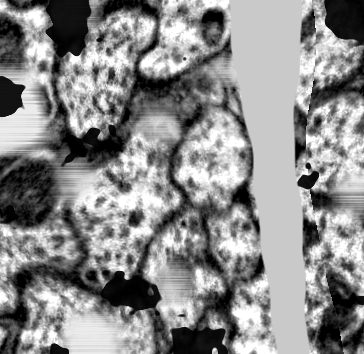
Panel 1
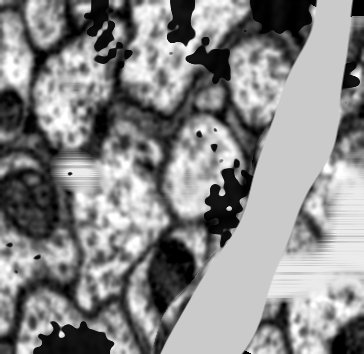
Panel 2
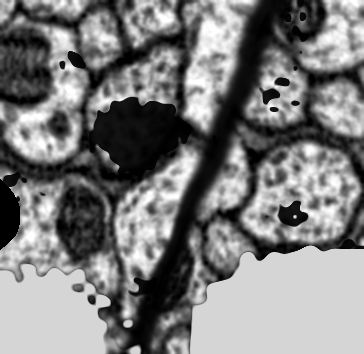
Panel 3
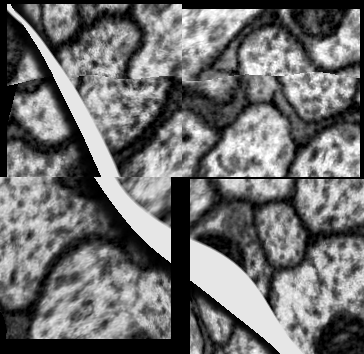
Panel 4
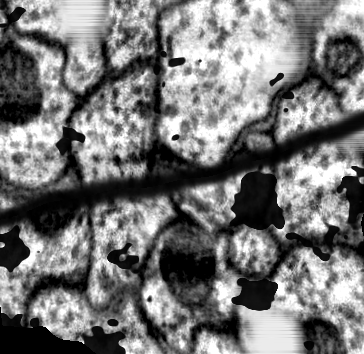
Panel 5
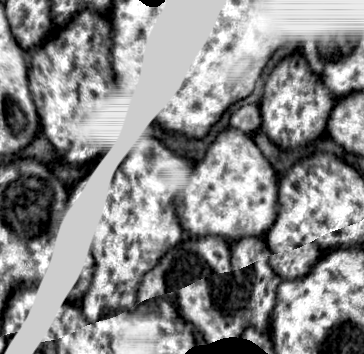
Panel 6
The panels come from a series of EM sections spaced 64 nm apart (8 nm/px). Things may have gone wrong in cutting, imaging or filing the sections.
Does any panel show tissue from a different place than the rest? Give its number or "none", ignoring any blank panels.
none

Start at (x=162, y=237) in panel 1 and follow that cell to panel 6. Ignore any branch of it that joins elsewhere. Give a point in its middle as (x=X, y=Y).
(x=229, y=287)

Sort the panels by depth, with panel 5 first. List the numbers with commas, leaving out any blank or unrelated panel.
5, 3, 6, 2, 4, 1

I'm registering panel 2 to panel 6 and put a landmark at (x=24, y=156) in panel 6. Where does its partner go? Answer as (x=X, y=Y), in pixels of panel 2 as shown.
(x=15, y=155)

